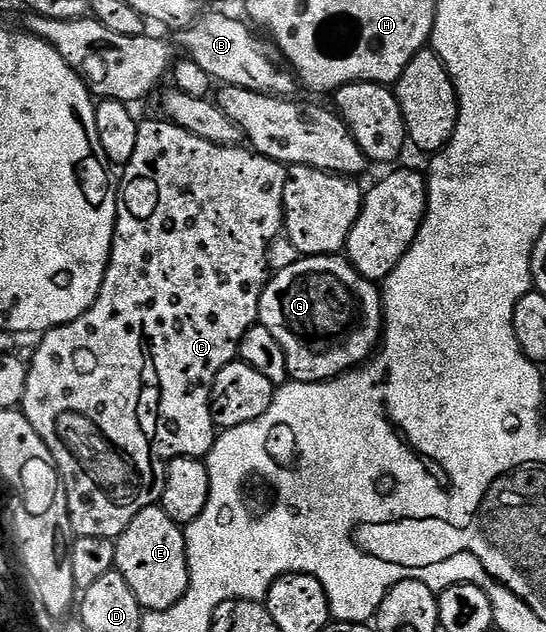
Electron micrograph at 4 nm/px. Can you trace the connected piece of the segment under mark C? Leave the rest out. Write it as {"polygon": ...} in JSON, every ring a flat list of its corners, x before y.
{"polygon":[[162,120,162,122,145,122,142,121,137,127,139,132,139,140,135,140,135,156,131,156,128,166,124,167,122,178,119,178,119,193,117,196,117,223,113,229,113,247,109,253,109,267,105,270,103,276,103,284,99,296,95,300,95,304,87,312,83,312,83,316,79,316,75,321,68,322,62,326,57,326,53,330,46,330,40,335,41,343,37,346,37,351,33,354,33,359,28,359,27,362,27,384,23,392,23,400,19,407,20,410,27,416,27,420,31,420,31,428,35,428,35,432,39,432,39,436,43,436,43,444,47,444,47,448,51,448,51,456,55,456,55,464,57,471,61,473,61,482,65,485,67,492,67,504,69,505,69,515,71,516,71,528,74,535,79,538,87,536,99,536,100,538,117,539,121,533,127,528,127,524,131,524,131,520,135,520,135,516,139,516,139,512,143,512,143,508,148,506,158,505,161,501,161,493,165,487,165,473,169,467,169,462,176,458,199,458,204,459,211,452,213,441,218,436,218,431,211,420,211,408,209,407,209,393,215,384,215,376,219,376,219,372,223,368,227,368,227,364,231,364,238,357,241,349,241,341,243,336,247,336,247,332,251,327,258,325,261,316,261,297,265,291,266,284,269,283,271,277,271,267,269,264,269,246,276,238,282,237,283,227,285,225,285,205,283,204,283,188,287,184,288,169,283,162,276,162,267,156,258,154,252,149,246,148,244,145,238,144,235,146,220,146,219,144,211,144,211,140,203,140,199,136,195,136,191,132,187,132,183,128,179,128,174,122]]}

